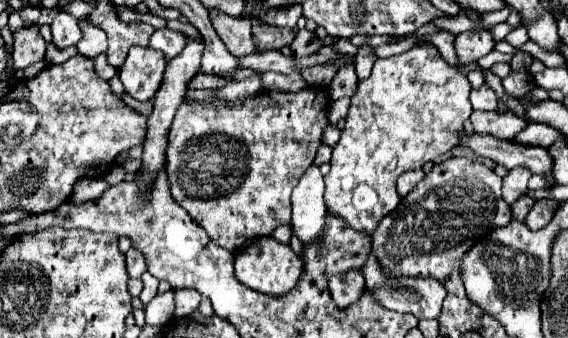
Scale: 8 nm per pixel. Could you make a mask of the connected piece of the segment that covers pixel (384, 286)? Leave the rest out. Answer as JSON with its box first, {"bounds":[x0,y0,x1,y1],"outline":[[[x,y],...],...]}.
{"bounds":[360,253,446,319],"outline":[[[374,253],[368,255],[366,263],[360,267],[360,271],[364,273],[366,279],[366,291],[374,297],[374,301],[378,301],[384,309],[392,309],[396,313],[412,313],[418,319],[436,319],[440,315],[442,309],[442,301],[446,297],[446,289],[440,281],[436,279],[420,279],[420,277],[388,277],[378,259],[374,257]]]}

